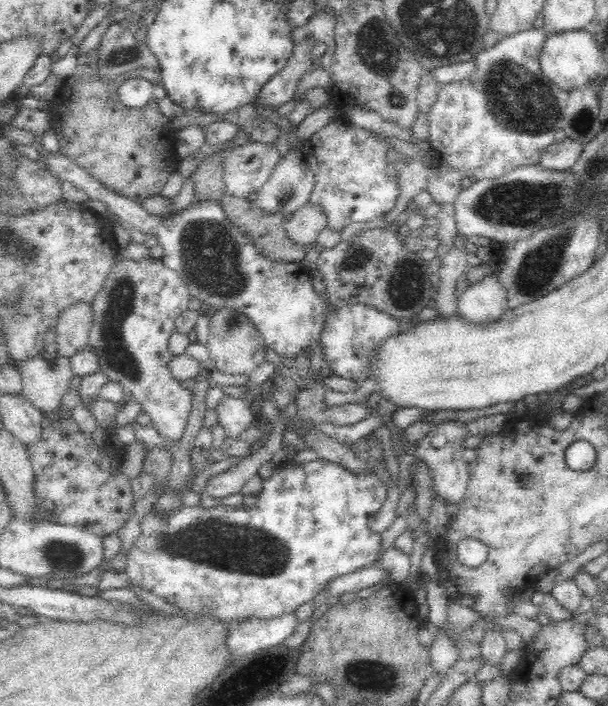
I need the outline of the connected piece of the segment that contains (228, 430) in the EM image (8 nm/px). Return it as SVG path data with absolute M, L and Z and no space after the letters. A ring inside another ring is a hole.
M225 395L214 411L218 413L218 422L228 438L238 439L240 432L258 422L255 410L246 406L244 399L240 397Z

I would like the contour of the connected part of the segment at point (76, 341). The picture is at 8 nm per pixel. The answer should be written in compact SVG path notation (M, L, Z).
M76 302L58 314L55 341L58 356L72 356L88 345L88 332L92 326L92 307Z

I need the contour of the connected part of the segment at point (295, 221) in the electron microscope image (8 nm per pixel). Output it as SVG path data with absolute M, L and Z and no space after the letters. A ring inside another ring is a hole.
M308 202L293 212L285 221L287 237L296 244L315 245L318 234L327 226L322 207Z

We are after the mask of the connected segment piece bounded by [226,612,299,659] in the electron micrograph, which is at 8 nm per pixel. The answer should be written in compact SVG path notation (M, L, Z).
M294 612L266 620L254 618L244 621L240 626L233 626L228 632L227 652L240 659L258 650L276 646L289 638L298 625Z

